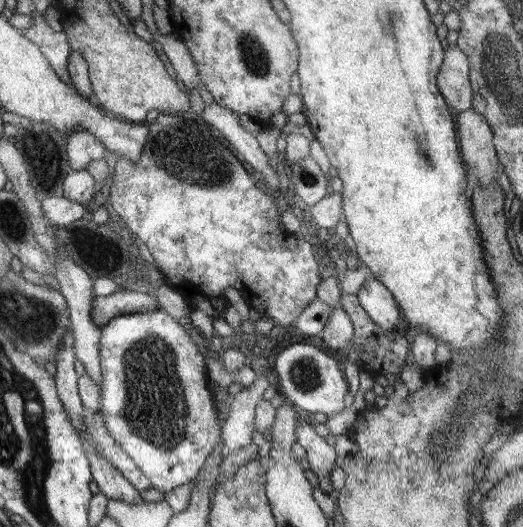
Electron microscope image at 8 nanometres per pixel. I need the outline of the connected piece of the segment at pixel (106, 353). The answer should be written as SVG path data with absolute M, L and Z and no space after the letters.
M151 310L146 313L128 313L111 318L100 330L99 336L99 367L102 375L100 384L99 412L104 419L104 424L108 434L130 460L142 471L142 474L149 480L151 491L161 492L163 495L174 490L177 486L182 486L191 480L195 480L207 461L212 449L216 443L221 440L221 427L217 423L217 410L212 401L212 395L208 385L207 376L205 375L206 361L200 355L199 349L196 348L188 333L184 331L175 319L170 317L163 310Z

